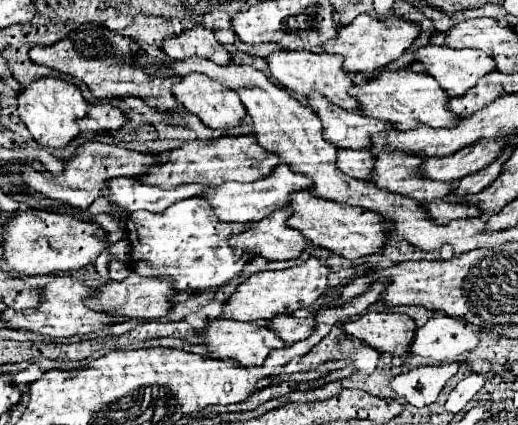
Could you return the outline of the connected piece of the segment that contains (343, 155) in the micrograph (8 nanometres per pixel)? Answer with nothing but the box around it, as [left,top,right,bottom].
[336,150,374,180]

